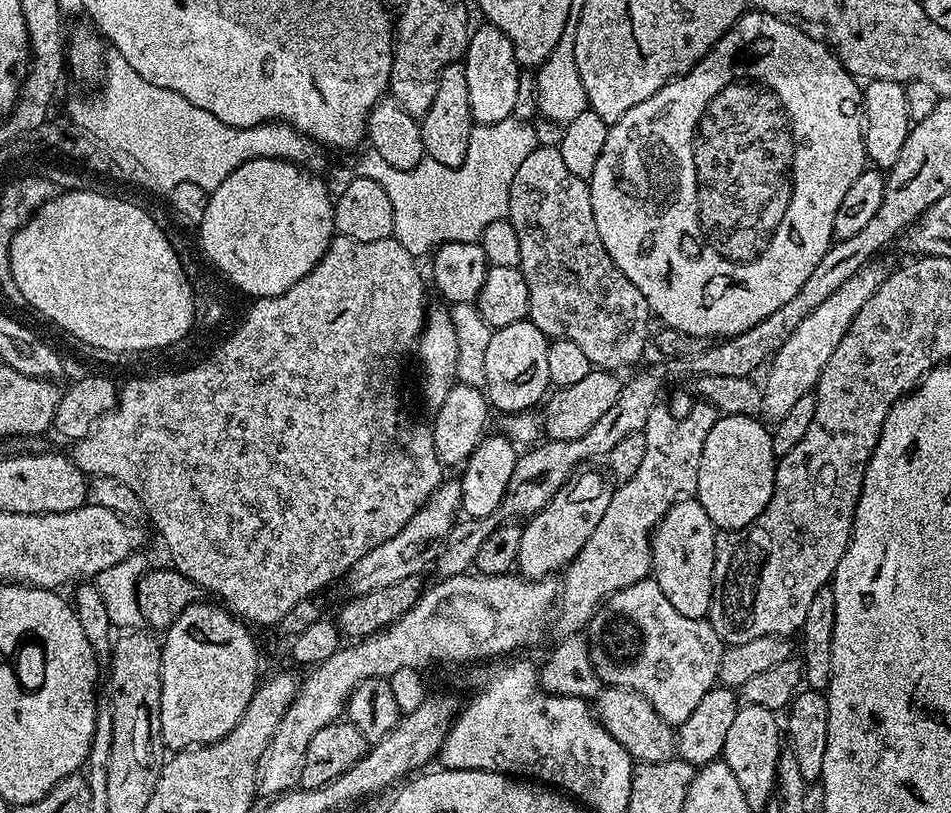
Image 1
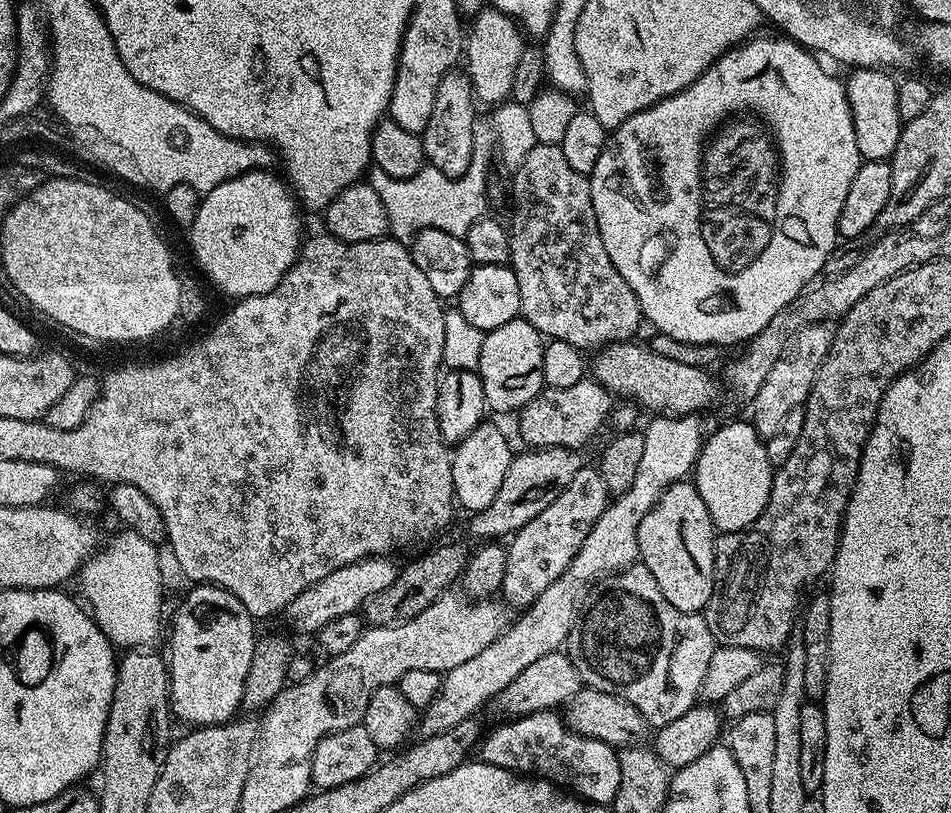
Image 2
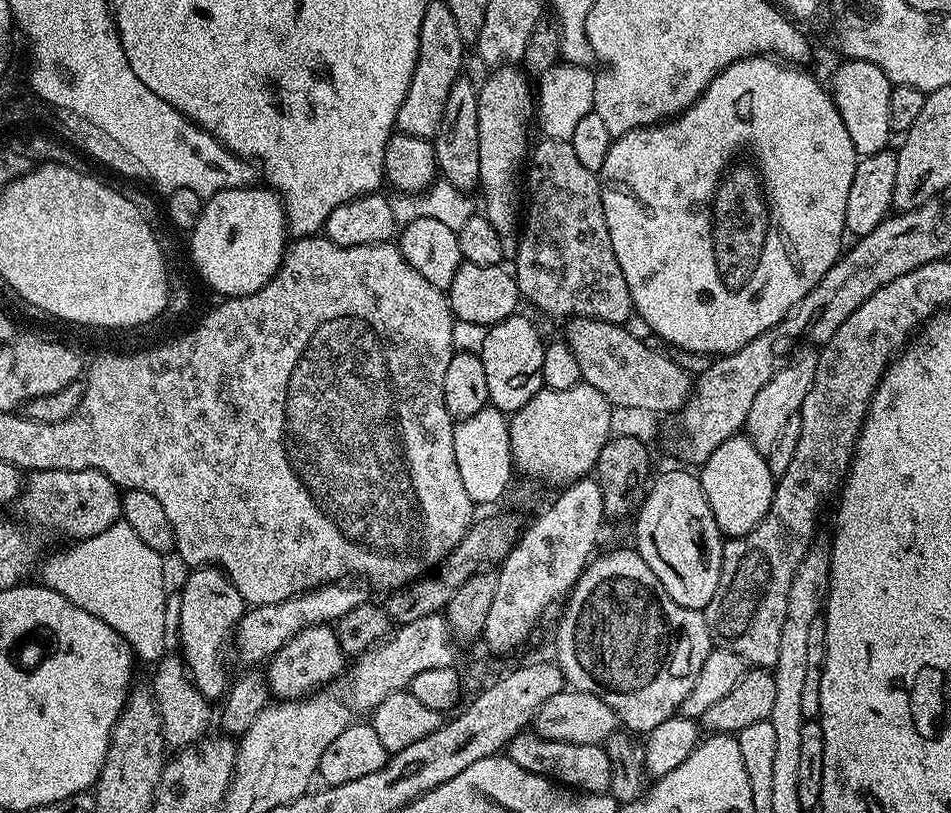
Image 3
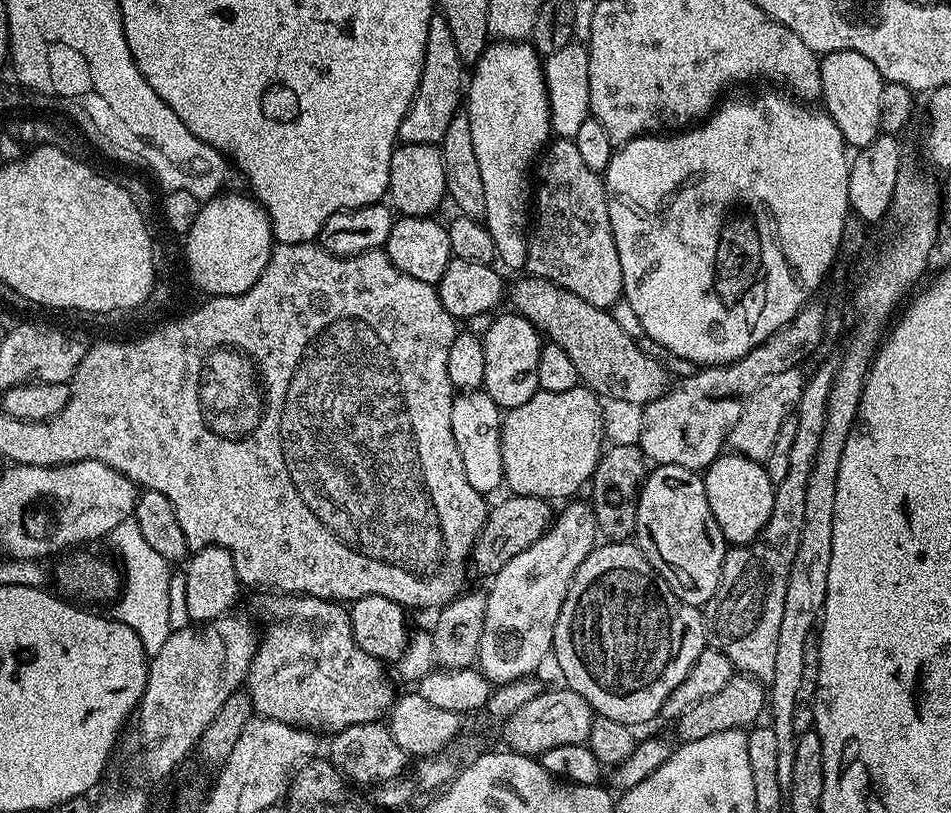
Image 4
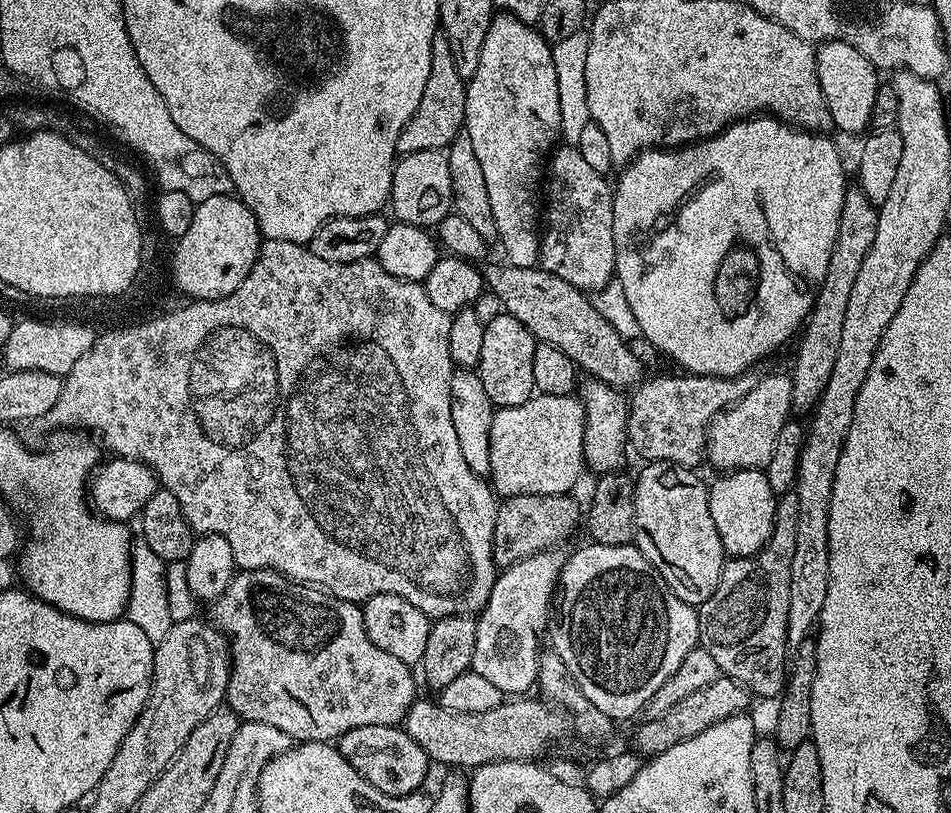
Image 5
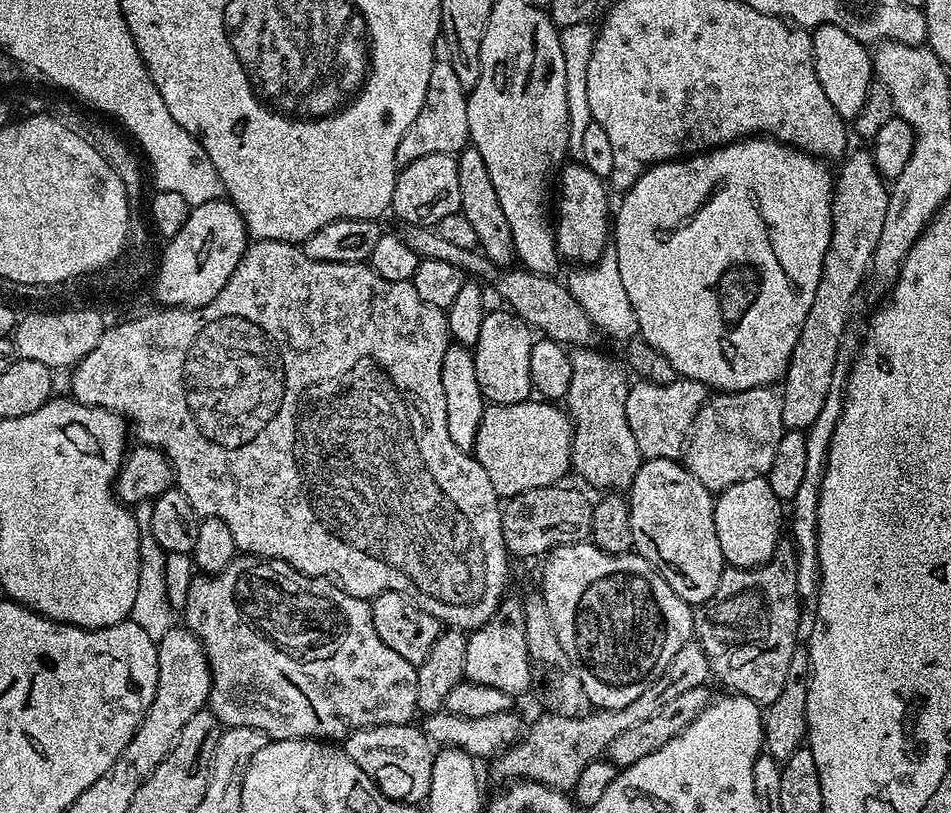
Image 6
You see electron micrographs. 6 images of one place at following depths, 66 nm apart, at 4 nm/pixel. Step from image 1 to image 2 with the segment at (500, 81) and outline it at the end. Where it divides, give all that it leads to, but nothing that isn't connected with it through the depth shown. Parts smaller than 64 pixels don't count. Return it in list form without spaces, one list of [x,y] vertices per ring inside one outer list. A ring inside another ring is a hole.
[[[485,6],[481,12],[476,13],[466,32],[463,59],[466,61],[468,76],[472,80],[472,89],[481,105],[499,106],[511,97],[514,70],[518,67],[518,60],[525,47],[525,33],[512,17],[491,6]]]

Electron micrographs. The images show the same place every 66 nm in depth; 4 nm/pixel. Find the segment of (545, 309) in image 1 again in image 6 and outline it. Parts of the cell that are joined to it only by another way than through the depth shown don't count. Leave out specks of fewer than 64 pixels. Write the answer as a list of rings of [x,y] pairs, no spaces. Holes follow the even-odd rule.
[[[579,162],[565,163],[559,169],[558,184],[559,180],[560,213],[554,216],[556,253],[561,261],[577,260],[577,265],[587,266],[595,262],[610,244],[610,188],[601,176],[594,174],[594,170]]]

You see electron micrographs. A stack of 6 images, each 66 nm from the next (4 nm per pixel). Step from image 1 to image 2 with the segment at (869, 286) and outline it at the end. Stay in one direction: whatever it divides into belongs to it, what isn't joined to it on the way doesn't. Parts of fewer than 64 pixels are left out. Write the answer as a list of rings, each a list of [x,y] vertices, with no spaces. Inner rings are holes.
[[[827,323],[808,324],[796,332],[796,339],[788,343],[784,355],[778,362],[774,362],[770,374],[766,374],[766,382],[762,382],[762,390],[758,390],[758,394],[750,401],[750,422],[761,440],[766,442],[778,434],[782,421],[789,416],[790,410],[799,408],[808,401],[814,378],[832,345],[833,335],[833,329]]]

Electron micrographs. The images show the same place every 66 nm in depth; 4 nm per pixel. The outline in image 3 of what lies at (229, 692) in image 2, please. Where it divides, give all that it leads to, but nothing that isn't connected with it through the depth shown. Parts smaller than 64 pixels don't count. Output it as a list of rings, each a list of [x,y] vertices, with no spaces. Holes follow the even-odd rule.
[[[201,566],[191,569],[184,580],[184,589],[180,592],[180,644],[184,647],[182,659],[185,669],[194,685],[205,698],[219,697],[229,687],[230,676],[224,673],[224,643],[229,643],[237,624],[244,617],[246,605],[242,594],[228,580],[228,576],[215,566]]]

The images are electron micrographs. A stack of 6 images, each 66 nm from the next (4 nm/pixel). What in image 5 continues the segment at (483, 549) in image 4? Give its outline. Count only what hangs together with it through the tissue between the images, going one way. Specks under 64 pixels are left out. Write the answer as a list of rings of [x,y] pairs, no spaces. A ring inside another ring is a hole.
[[[526,494],[501,499],[496,510],[492,538],[492,561],[497,569],[509,568],[535,552],[555,549],[579,524],[581,527],[582,504],[574,497],[572,494]]]

